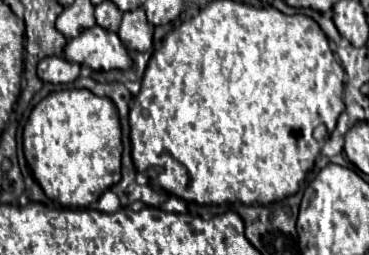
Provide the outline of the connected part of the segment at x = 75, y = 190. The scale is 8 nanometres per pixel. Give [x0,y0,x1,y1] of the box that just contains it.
[23,89,121,209]

